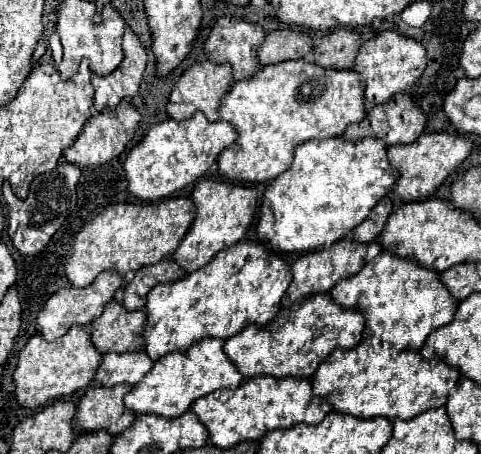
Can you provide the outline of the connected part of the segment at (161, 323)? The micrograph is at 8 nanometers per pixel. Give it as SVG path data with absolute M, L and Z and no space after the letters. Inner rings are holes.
M238 241L222 249L202 269L174 283L160 283L146 297L144 343L146 355L158 361L166 353L186 351L204 337L228 339L248 325L268 325L280 309L280 299L290 285L288 265L262 243Z

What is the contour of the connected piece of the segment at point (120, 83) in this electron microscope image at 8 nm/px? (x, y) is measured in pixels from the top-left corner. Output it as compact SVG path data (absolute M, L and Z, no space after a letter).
M126 25L124 39L122 39L124 59L118 69L114 69L110 75L96 75L92 73L92 85L94 85L94 107L96 111L102 109L114 109L118 101L130 99L136 95L140 87L140 79L146 69L146 51L138 39L138 35Z

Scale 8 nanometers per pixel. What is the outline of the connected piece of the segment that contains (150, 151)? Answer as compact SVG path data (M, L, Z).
M194 113L194 117L186 121L162 121L152 125L146 137L132 147L128 157L124 159L124 173L128 179L128 191L144 201L156 201L162 197L170 197L174 191L194 183L202 177L208 167L218 159L220 151L234 143L236 133L234 127L226 121L206 121L202 113Z

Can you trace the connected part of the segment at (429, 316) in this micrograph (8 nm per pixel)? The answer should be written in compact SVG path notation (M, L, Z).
M380 253L354 277L338 281L330 295L336 305L362 313L366 321L362 341L388 343L396 351L418 351L432 331L454 317L458 307L458 301L440 283L438 273L430 273L430 269L414 265L414 261L402 261L392 253Z

